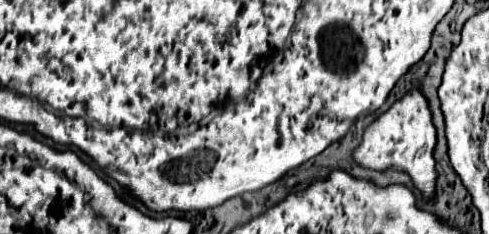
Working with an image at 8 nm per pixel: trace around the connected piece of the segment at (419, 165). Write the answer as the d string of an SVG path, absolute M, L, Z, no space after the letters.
M412 88L404 98L396 100L386 112L382 112L370 126L366 126L362 134L362 142L352 150L352 158L358 166L384 172L388 168L400 168L406 172L414 188L420 190L424 200L432 200L436 194L436 128L432 122L432 112L428 100L424 98L420 88Z

